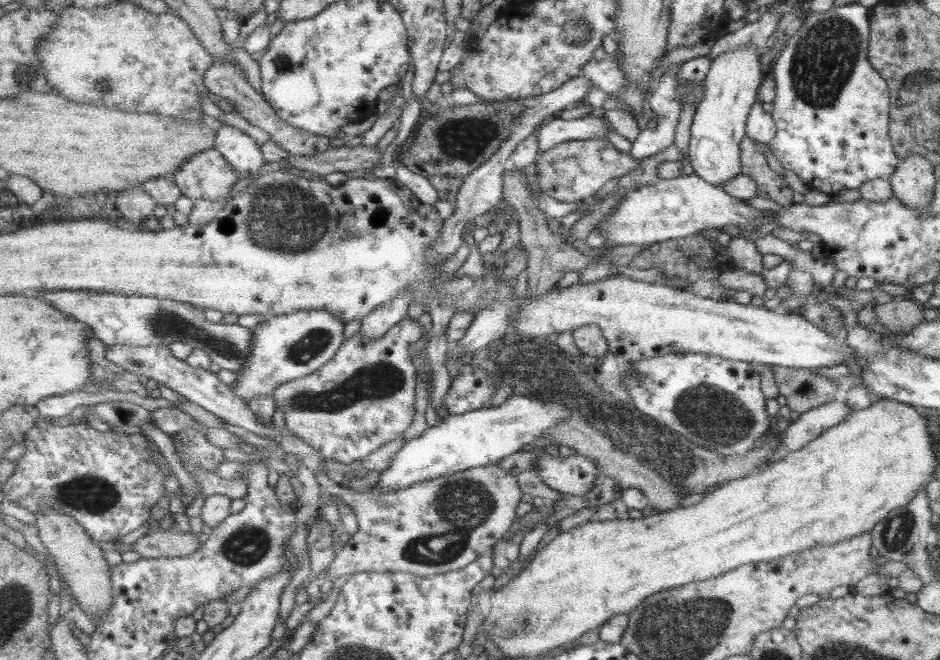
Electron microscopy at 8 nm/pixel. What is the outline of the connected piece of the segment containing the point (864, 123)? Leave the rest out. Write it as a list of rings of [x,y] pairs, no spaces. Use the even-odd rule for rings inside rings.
[[[860,2],[847,3],[821,13],[805,12],[803,21],[799,29],[793,32],[793,35],[787,38],[783,49],[779,50],[779,56],[774,59],[769,67],[773,74],[774,80],[774,98],[772,100],[773,110],[771,118],[775,126],[775,135],[768,142],[769,152],[775,156],[784,169],[791,170],[799,176],[801,182],[807,186],[808,190],[817,190],[828,196],[835,198],[837,192],[842,188],[859,188],[863,182],[873,180],[874,178],[889,178],[896,169],[898,162],[897,155],[894,153],[889,138],[889,97],[886,80],[879,76],[876,70],[871,68],[870,62],[866,59],[868,45],[868,20],[867,8],[863,7]]]

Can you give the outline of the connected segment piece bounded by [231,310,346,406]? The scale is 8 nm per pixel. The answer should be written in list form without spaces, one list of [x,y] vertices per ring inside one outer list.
[[[299,311],[262,320],[252,329],[251,355],[231,390],[247,406],[255,398],[273,396],[283,384],[314,374],[335,358],[345,342],[345,330],[346,324],[327,311]]]

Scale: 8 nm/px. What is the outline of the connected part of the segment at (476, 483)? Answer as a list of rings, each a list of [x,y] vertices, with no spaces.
[[[497,465],[493,466],[483,466],[471,470],[465,470],[465,472],[459,472],[457,474],[451,474],[451,476],[443,476],[441,478],[431,479],[430,481],[419,481],[414,485],[407,487],[406,489],[391,491],[390,493],[380,493],[379,491],[374,491],[372,487],[364,486],[361,492],[352,490],[351,488],[343,487],[339,483],[334,482],[331,478],[327,477],[326,472],[321,471],[317,473],[316,476],[321,490],[325,491],[327,495],[335,495],[342,500],[354,510],[358,521],[358,530],[353,533],[351,537],[345,538],[340,549],[336,550],[335,557],[333,558],[331,565],[329,566],[329,578],[334,583],[341,582],[347,575],[352,575],[355,573],[362,572],[407,572],[417,575],[422,575],[425,577],[435,576],[436,574],[443,574],[446,572],[451,572],[453,570],[461,570],[465,566],[469,566],[472,562],[478,560],[478,557],[488,556],[489,553],[495,548],[495,544],[509,532],[509,528],[515,522],[517,517],[517,508],[519,508],[519,502],[523,498],[523,492],[517,484],[517,478],[499,468]]]

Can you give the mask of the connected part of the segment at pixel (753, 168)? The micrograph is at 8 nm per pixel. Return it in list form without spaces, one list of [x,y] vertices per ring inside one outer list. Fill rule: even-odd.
[[[746,136],[741,140],[741,167],[742,173],[755,183],[756,196],[767,198],[784,207],[790,206],[792,190],[783,180],[783,176],[767,167],[763,145]]]

